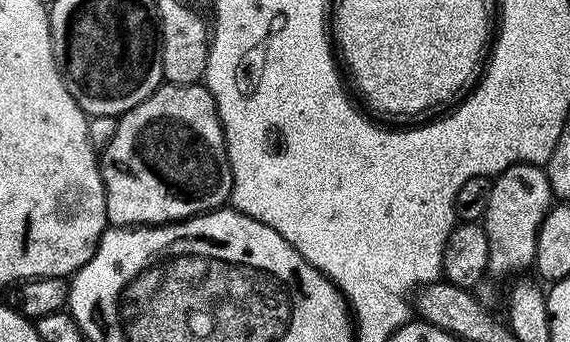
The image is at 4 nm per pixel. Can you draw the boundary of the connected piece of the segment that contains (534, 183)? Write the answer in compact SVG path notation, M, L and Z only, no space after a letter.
M514 165L506 171L498 174L492 180L493 196L489 199L485 228L489 239L489 263L488 270L494 273L519 273L522 269L530 270L535 260L535 248L537 247L537 235L541 223L547 218L547 212L553 204L551 184L547 178L546 168L538 165Z

